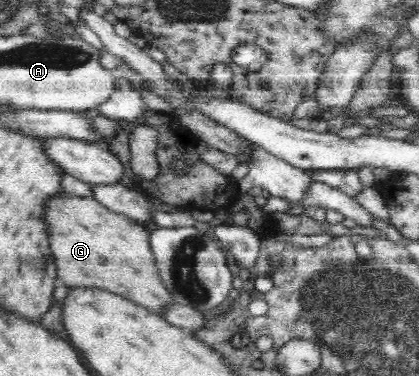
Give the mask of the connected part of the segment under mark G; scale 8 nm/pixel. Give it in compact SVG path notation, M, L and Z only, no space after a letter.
M70 196L70 201L58 201L50 213L50 225L54 225L54 260L57 277L68 288L95 288L113 293L123 299L141 305L147 311L161 315L162 311L174 302L169 289L166 289L150 248L150 229L134 223L129 217L108 209L93 198Z

